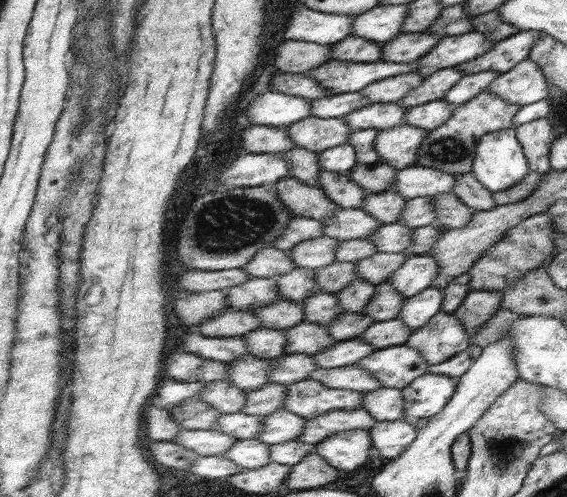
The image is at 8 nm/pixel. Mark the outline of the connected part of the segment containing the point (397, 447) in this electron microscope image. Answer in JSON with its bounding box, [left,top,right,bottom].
[369,419,418,459]

